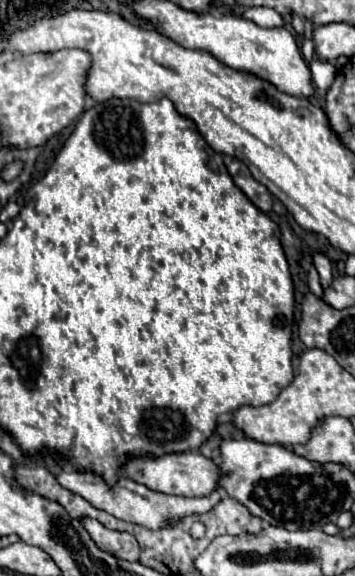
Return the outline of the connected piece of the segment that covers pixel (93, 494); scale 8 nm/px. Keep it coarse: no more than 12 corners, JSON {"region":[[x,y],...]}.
{"region":[[60,469],[62,487],[96,509],[162,529],[206,513],[218,491],[164,495],[130,477],[108,487],[100,475]]}

